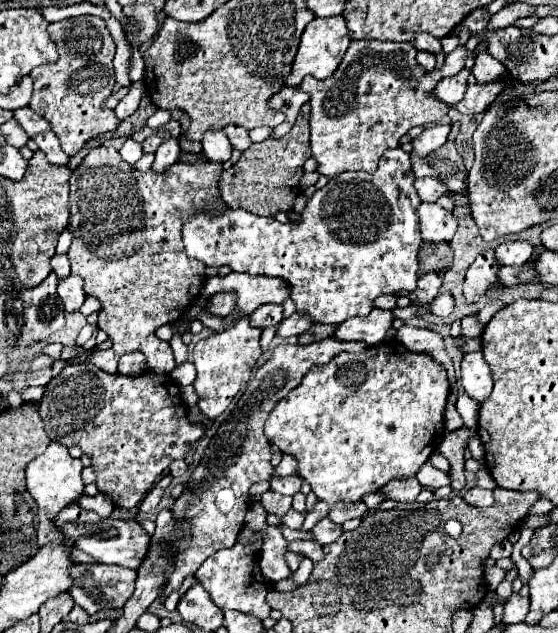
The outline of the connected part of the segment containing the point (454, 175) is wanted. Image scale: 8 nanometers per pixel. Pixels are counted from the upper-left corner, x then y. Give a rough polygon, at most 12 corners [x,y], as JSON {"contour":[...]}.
{"contour":[[446,141],[432,155],[412,153],[416,177],[436,177],[452,193],[464,189],[464,161]]}

